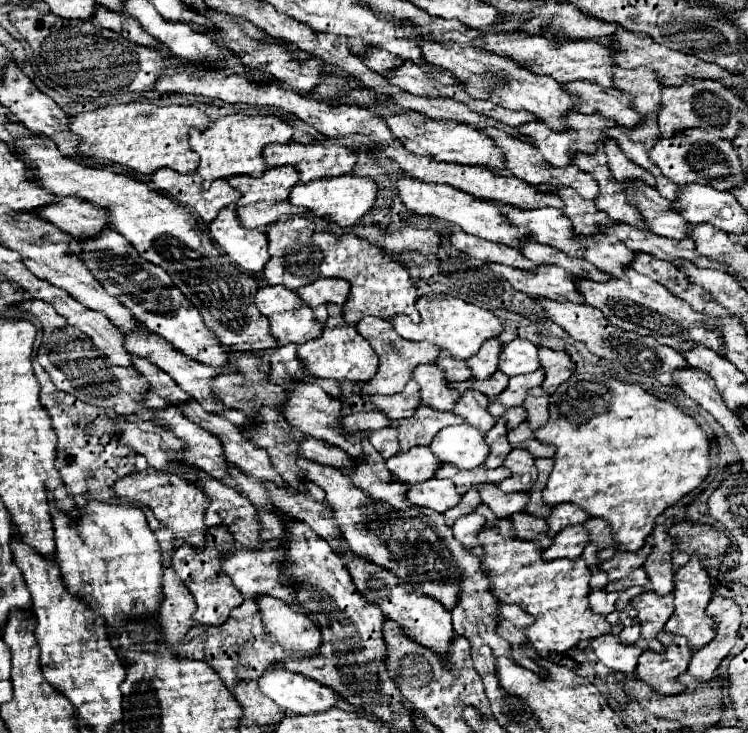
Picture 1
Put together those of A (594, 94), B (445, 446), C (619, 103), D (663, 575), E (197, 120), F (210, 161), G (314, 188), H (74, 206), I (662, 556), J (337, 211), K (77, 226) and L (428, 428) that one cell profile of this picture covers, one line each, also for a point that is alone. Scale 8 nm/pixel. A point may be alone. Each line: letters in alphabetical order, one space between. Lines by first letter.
A C
B
D I
E
F
G J
H K
L

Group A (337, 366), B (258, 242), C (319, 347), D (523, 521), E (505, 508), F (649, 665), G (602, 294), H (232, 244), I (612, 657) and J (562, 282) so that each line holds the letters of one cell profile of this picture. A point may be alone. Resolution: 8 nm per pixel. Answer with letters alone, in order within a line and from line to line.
A C
B H
D
E
F
G
I
J

